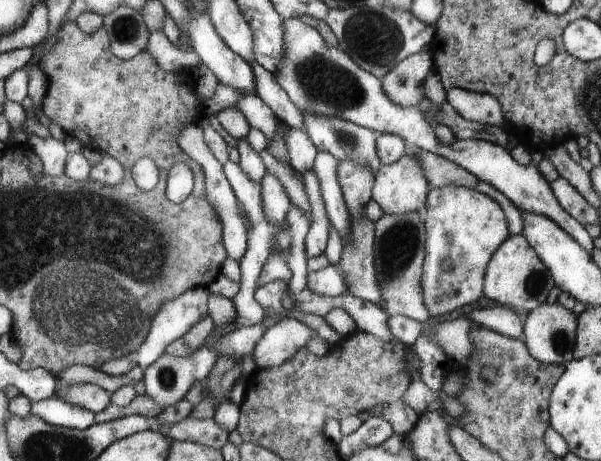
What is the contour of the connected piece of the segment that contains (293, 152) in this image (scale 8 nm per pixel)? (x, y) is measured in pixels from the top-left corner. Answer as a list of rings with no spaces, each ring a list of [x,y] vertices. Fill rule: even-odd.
[[[288,126],[286,134],[286,148],[290,154],[289,164],[295,172],[303,173],[312,169],[317,154],[316,145],[312,144],[311,137],[305,130],[298,130]]]

